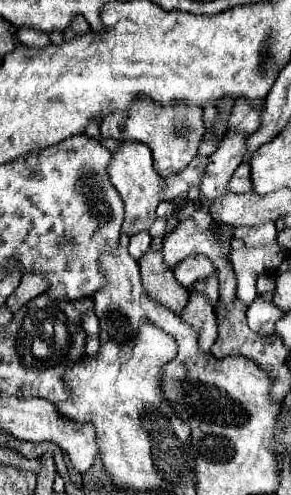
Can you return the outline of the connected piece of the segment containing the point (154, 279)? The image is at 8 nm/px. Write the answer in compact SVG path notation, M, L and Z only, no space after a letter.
M148 249L140 257L140 273L142 285L148 291L148 297L160 301L164 307L174 311L176 315L188 303L188 289L184 289L174 273L164 265L164 257L160 249Z

